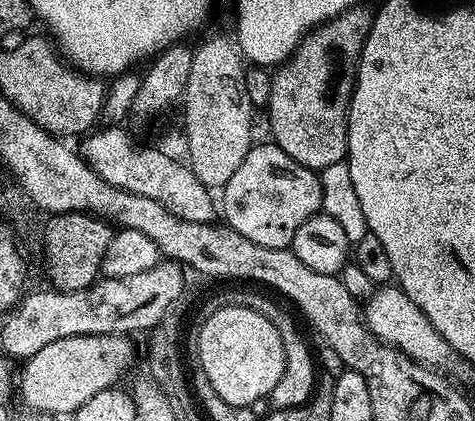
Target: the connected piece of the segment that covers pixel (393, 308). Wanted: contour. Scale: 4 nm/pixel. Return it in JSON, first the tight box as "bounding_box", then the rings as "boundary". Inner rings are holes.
{"bounding_box":[362,287,454,370],"boundary":[[[398,287],[377,288],[372,296],[367,298],[362,316],[366,328],[377,341],[399,350],[419,365],[439,370],[440,365],[446,364],[450,359],[453,360],[454,354],[446,339],[442,339],[442,335],[430,323],[430,319],[426,319],[423,311]]]}

